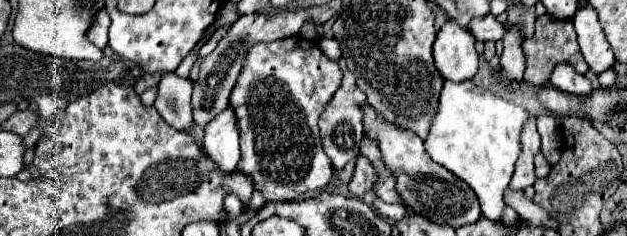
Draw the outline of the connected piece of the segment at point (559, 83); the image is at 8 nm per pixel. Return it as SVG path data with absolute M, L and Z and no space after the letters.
M557 64L549 82L559 90L569 92L569 94L577 94L577 96L589 94L593 90L591 80L585 74L579 74L577 70L573 70L569 64Z

